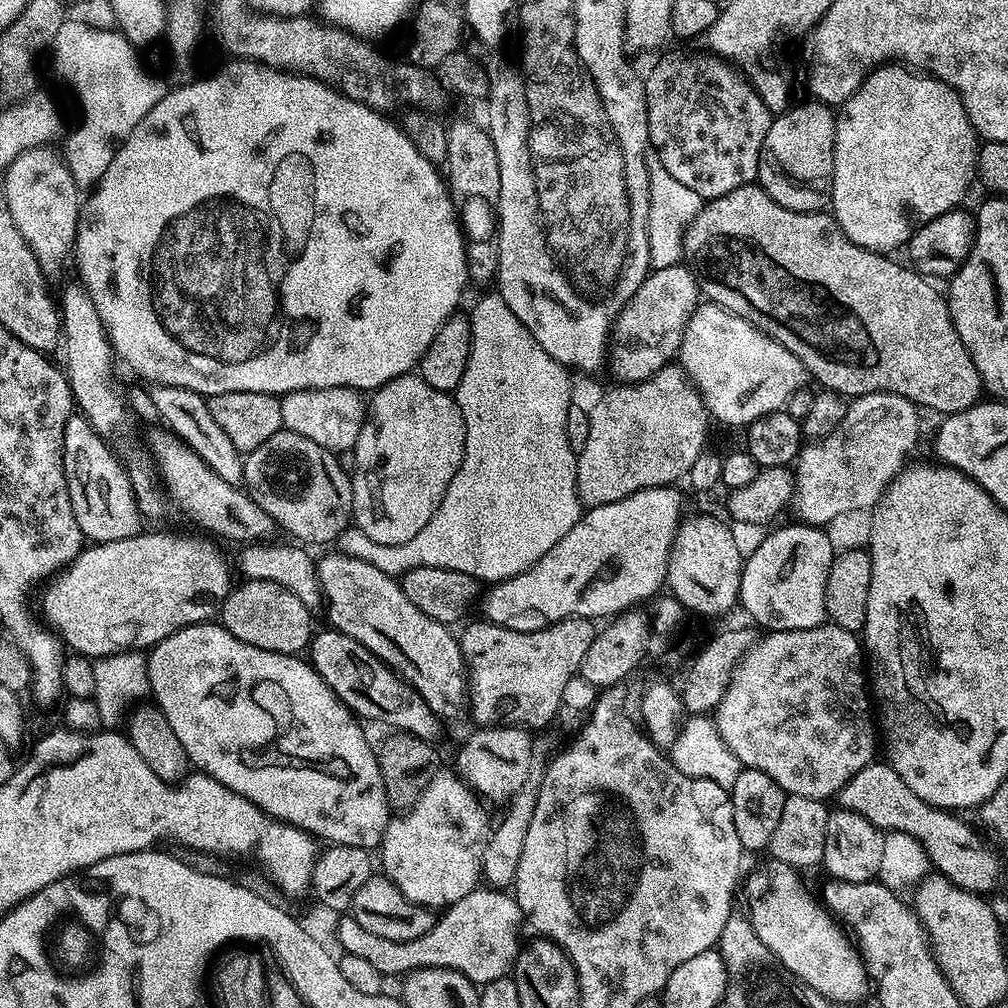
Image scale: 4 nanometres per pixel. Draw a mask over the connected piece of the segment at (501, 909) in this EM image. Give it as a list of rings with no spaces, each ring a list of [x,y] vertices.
[[[477,886],[473,892],[466,894],[466,898],[443,909],[426,934],[406,942],[394,942],[390,938],[378,938],[378,934],[366,934],[358,922],[350,918],[341,920],[344,921],[336,928],[339,951],[355,954],[365,962],[371,962],[385,978],[403,978],[419,968],[449,968],[473,984],[483,986],[509,975],[522,947],[522,917],[515,895],[490,886]]]

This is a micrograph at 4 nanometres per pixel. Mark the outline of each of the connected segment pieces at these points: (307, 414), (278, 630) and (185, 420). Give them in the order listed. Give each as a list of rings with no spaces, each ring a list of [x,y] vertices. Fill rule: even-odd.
[[[311,388],[297,392],[283,393],[280,405],[282,406],[282,422],[284,428],[294,434],[302,434],[302,438],[310,438],[310,442],[318,442],[326,450],[337,454],[355,449],[358,434],[362,434],[364,417],[366,415],[366,400],[354,388]]]
[[[245,579],[240,583],[229,591],[228,597],[221,602],[218,609],[219,623],[230,634],[234,634],[234,638],[250,646],[258,646],[258,650],[270,650],[287,656],[303,653],[303,648],[305,651],[311,645],[314,635],[313,609],[294,598],[290,590],[274,582]]]
[[[153,383],[150,388],[153,398],[154,408],[160,415],[159,423],[173,437],[202,458],[206,466],[218,474],[226,482],[239,485],[244,479],[244,456],[236,449],[234,442],[230,442],[230,437],[218,427],[218,422],[210,415],[210,406],[207,399],[200,396],[194,390],[186,390],[182,386],[172,386],[170,384]]]

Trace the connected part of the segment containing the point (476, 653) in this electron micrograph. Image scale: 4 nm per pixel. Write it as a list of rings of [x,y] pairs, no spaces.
[[[572,616],[569,620],[557,620],[545,623],[544,628],[536,628],[533,632],[519,632],[516,626],[505,626],[483,622],[472,624],[464,633],[459,633],[460,649],[470,679],[470,716],[480,726],[507,726],[509,728],[544,728],[556,716],[560,703],[564,700],[564,691],[568,683],[579,673],[582,658],[586,658],[586,650],[590,650],[590,642],[598,634],[593,621],[582,616]]]

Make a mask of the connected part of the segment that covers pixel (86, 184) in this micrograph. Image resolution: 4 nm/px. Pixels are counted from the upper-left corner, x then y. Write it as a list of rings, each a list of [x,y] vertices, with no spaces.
[[[75,18],[65,19],[64,24],[58,30],[58,38],[54,38],[50,60],[56,63],[57,74],[72,87],[72,92],[76,95],[77,102],[80,103],[80,121],[77,122],[76,129],[69,134],[64,148],[62,147],[62,155],[77,188],[81,190],[95,189],[96,183],[100,181],[102,174],[106,174],[114,154],[120,149],[125,138],[164,97],[166,85],[144,69],[139,54],[141,53],[119,31],[94,29]]]

